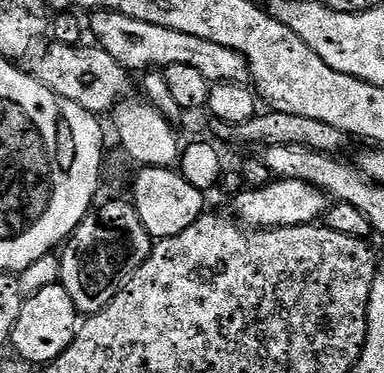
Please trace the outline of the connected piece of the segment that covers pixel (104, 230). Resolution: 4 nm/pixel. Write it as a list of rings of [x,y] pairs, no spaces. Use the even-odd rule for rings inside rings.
[[[127,198],[111,199],[108,203],[100,203],[93,206],[63,244],[62,254],[59,256],[59,283],[64,286],[66,293],[70,293],[70,301],[74,301],[77,312],[81,316],[96,315],[122,290],[126,280],[147,261],[153,246],[152,235],[146,233],[146,225],[142,225],[136,206]]]

